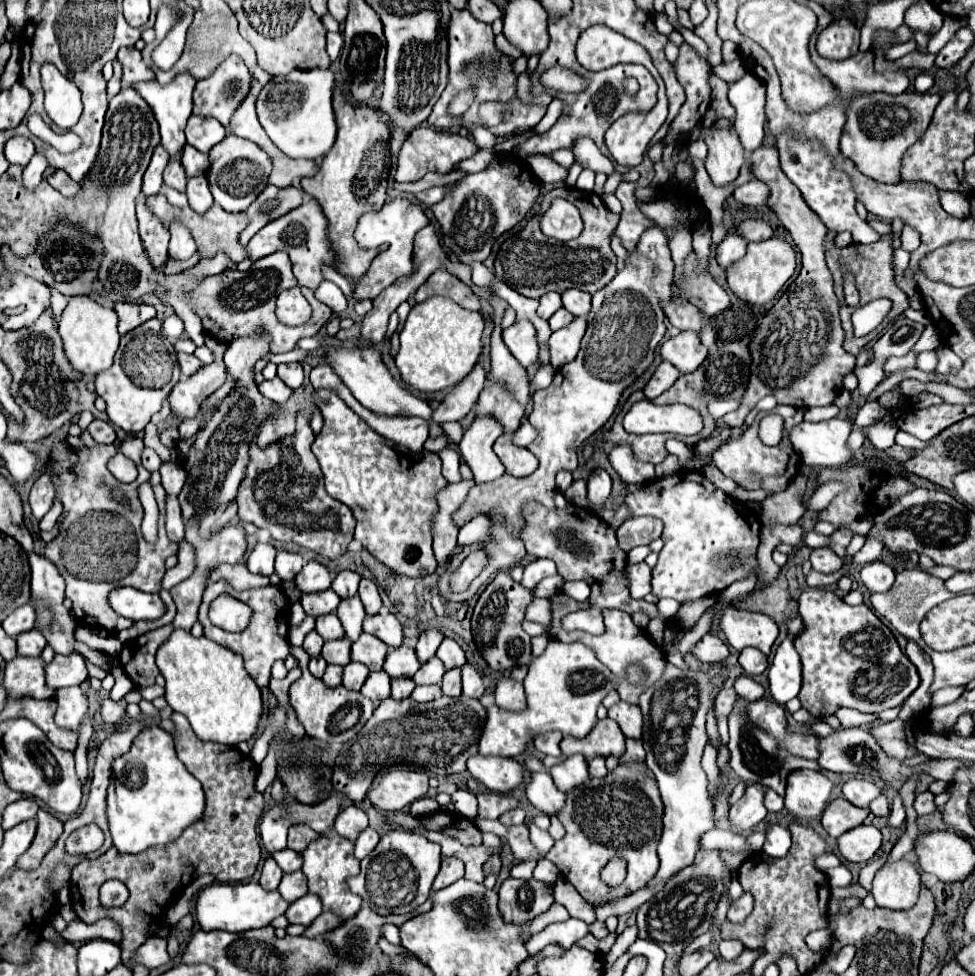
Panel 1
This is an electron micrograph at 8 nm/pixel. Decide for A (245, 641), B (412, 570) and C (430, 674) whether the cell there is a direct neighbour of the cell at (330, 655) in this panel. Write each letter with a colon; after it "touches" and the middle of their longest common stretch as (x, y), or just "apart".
A: apart
B: apart
C: apart

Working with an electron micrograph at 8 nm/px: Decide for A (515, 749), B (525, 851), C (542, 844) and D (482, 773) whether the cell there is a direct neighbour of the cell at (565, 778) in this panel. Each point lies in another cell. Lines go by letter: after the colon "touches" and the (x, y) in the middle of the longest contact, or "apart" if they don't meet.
A: apart
B: touches (579, 784)
C: apart
D: apart

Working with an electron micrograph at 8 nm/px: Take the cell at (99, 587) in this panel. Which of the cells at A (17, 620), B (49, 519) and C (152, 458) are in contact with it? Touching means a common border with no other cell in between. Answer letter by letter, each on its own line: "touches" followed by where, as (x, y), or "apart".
A: apart
B: touches (61, 503)
C: touches (142, 463)

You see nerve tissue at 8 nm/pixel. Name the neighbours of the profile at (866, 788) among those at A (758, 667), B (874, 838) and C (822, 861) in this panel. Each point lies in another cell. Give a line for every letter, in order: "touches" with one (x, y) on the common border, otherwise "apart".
A: apart
B: apart
C: apart

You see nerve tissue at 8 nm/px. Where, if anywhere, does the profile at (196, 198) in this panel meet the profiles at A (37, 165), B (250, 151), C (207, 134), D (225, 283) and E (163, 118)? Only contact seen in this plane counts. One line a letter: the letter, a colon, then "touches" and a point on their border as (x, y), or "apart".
A: apart
B: touches (209, 188)
C: apart
D: apart
E: apart

